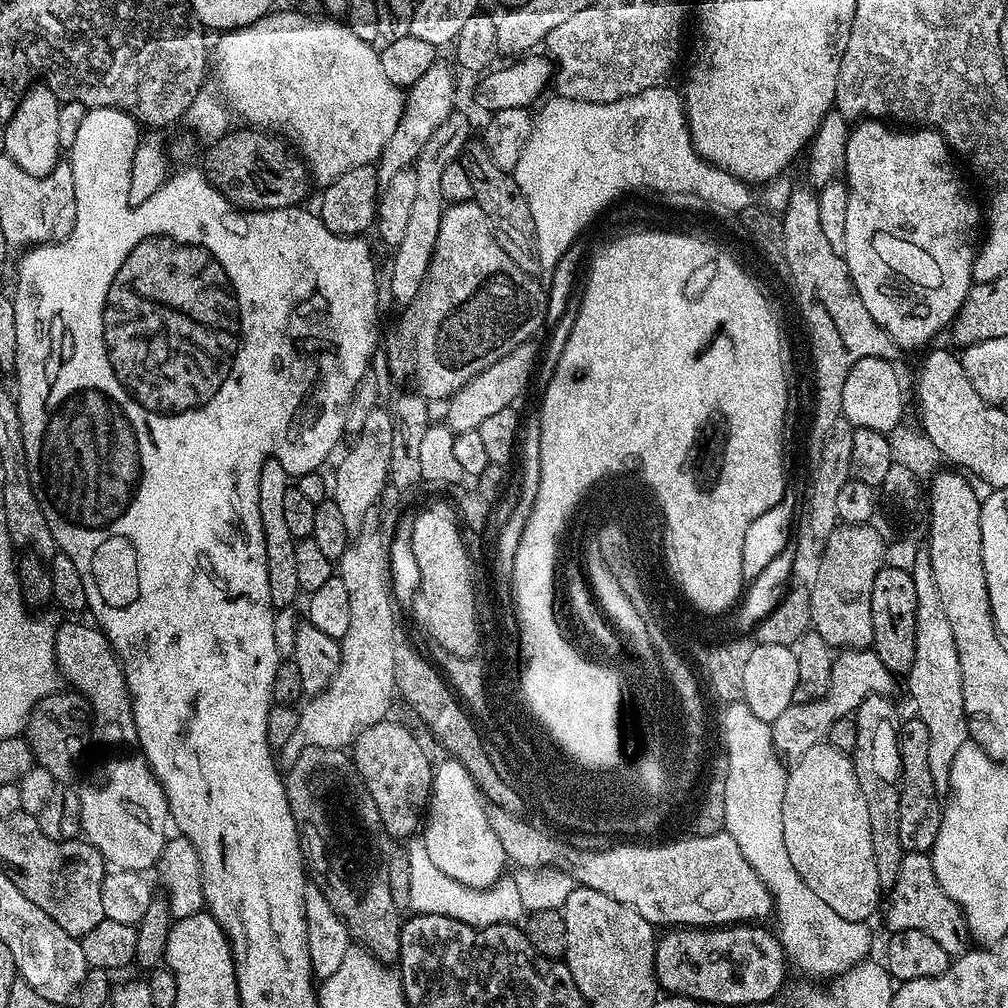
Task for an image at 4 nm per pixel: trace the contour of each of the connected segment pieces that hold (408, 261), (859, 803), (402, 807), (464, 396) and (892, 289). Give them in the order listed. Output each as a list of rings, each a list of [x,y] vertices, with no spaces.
[[[460,110],[453,111],[452,116],[446,118],[446,122],[442,122],[442,126],[438,126],[438,130],[434,130],[434,134],[420,147],[420,154],[414,165],[418,178],[414,206],[402,242],[394,245],[393,252],[396,253],[392,256],[392,273],[388,276],[388,292],[400,303],[400,306],[412,303],[412,299],[419,294],[420,287],[424,284],[424,277],[428,274],[434,246],[438,242],[438,226],[442,226],[442,214],[446,207],[442,198],[442,173],[446,170],[446,166],[461,159],[470,139],[467,128],[467,118],[460,113]]]
[[[821,742],[810,746],[800,760],[791,765],[787,773],[786,794],[782,803],[783,837],[791,865],[801,875],[802,882],[810,886],[841,918],[850,922],[871,921],[871,916],[882,904],[882,889],[878,882],[874,847],[870,836],[869,811],[862,798],[858,778],[855,777],[853,757],[847,752]]]
[[[385,718],[356,735],[350,745],[350,755],[366,790],[370,790],[370,798],[374,798],[374,806],[378,806],[382,826],[389,836],[401,842],[415,837],[421,831],[428,801],[432,799],[434,771],[433,761],[428,761],[415,734],[395,724],[392,718]]]
[[[529,342],[518,346],[506,358],[494,362],[482,374],[470,378],[466,386],[462,386],[447,401],[448,417],[446,423],[453,432],[475,432],[480,429],[482,422],[486,418],[498,414],[498,410],[506,410],[513,407],[516,399],[524,392],[524,387],[528,384],[528,379],[532,376],[532,371],[536,368],[536,348],[535,343]]]
[[[867,119],[859,121],[848,133],[843,175],[846,177],[850,202],[846,206],[846,246],[842,255],[850,270],[850,278],[862,298],[862,303],[866,305],[866,310],[870,310],[870,318],[874,318],[878,326],[885,328],[901,349],[920,348],[927,340],[934,339],[943,328],[945,331],[951,325],[957,310],[962,306],[966,294],[972,289],[974,283],[972,264],[976,260],[978,251],[976,227],[982,224],[982,208],[968,197],[968,192],[964,189],[964,184],[960,181],[960,176],[956,173],[951,160],[954,160],[954,156],[944,140],[944,135],[931,128],[920,126],[915,130],[901,130],[882,120]]]

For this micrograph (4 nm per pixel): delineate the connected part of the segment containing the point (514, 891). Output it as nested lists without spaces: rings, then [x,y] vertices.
[[[423,839],[407,841],[406,851],[410,862],[410,904],[409,909],[416,914],[442,914],[464,922],[466,926],[485,928],[495,924],[516,924],[523,921],[526,911],[518,894],[517,883],[511,875],[505,874],[492,883],[491,888],[467,888],[462,882],[454,882],[438,866],[434,866],[430,854],[426,854]]]

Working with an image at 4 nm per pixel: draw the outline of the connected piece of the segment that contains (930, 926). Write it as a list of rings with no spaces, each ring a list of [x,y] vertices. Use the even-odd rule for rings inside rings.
[[[907,852],[900,864],[898,870],[898,878],[894,882],[894,886],[887,893],[886,907],[883,909],[884,920],[889,924],[892,932],[901,932],[902,930],[922,930],[922,934],[930,934],[930,938],[934,938],[934,942],[938,942],[938,946],[942,946],[942,950],[948,952],[949,957],[955,958],[965,951],[966,945],[966,925],[964,922],[964,914],[959,906],[948,897],[946,890],[942,890],[942,886],[938,882],[938,878],[934,874],[934,866],[932,857],[925,852]]]

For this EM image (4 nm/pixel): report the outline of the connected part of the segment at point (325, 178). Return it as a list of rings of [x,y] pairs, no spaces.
[[[273,10],[268,15],[263,16],[262,19],[247,24],[245,28],[233,28],[221,35],[224,37],[217,44],[214,44],[210,52],[210,60],[214,65],[214,76],[216,72],[217,82],[215,81],[215,83],[218,85],[229,109],[235,115],[237,112],[244,119],[241,121],[245,125],[255,126],[257,129],[271,132],[283,138],[295,149],[300,159],[308,165],[311,179],[315,183],[317,180],[320,186],[327,186],[334,183],[338,178],[342,178],[342,174],[346,174],[346,170],[354,170],[354,166],[375,165],[379,161],[386,142],[390,142],[390,138],[394,138],[394,130],[398,130],[398,122],[402,118],[406,107],[406,92],[405,89],[399,88],[394,82],[390,82],[390,78],[386,78],[386,73],[382,70],[379,51],[373,45],[362,42],[362,38],[358,38],[358,34],[354,34],[354,30],[350,30],[347,23],[336,18],[320,20],[321,18],[303,16],[301,12],[280,11]]]

